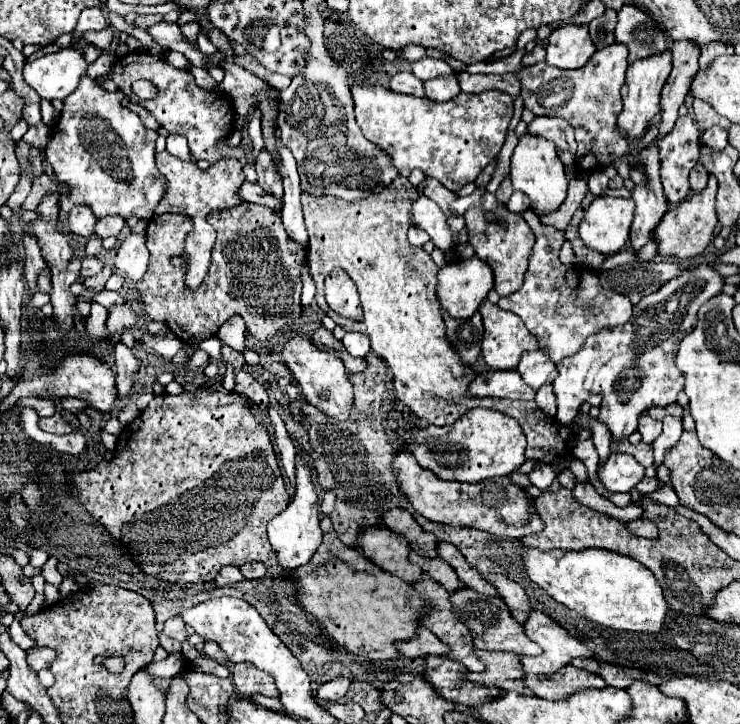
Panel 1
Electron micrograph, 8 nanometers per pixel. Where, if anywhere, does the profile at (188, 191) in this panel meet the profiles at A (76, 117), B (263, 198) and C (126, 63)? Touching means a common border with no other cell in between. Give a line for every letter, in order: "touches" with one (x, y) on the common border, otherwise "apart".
A: touches (165, 180)
B: touches (238, 191)
C: touches (223, 158)

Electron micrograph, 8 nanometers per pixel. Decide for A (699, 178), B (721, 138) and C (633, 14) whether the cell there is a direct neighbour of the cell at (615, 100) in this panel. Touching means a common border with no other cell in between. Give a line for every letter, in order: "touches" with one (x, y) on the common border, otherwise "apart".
A: apart
B: apart
C: touches (626, 47)

